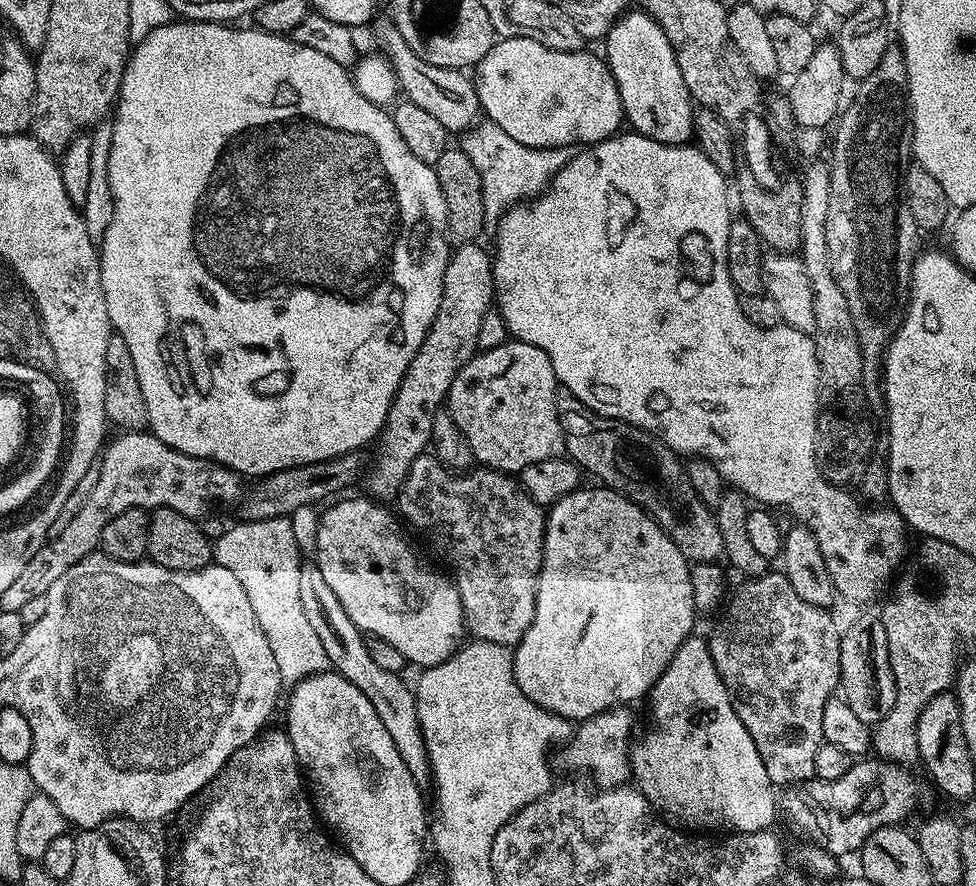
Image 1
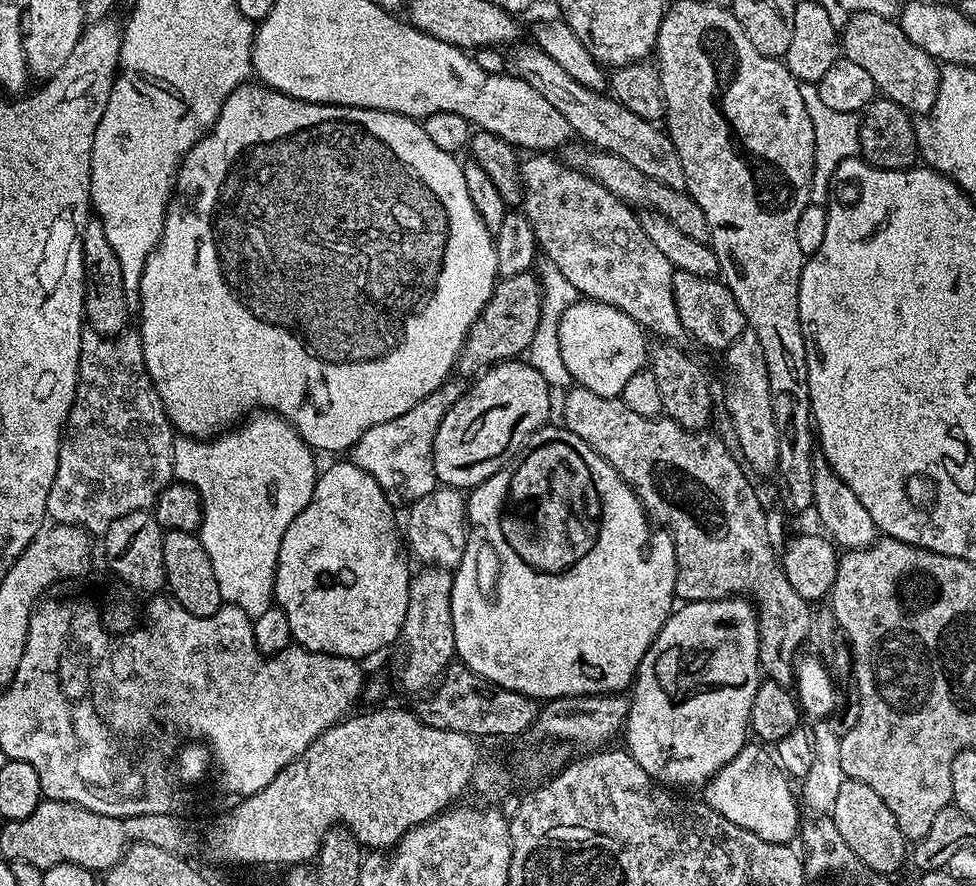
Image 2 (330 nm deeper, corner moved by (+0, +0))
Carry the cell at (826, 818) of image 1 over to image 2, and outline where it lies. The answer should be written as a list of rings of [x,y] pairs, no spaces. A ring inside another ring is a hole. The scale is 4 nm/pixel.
[[[749,742],[703,785],[702,800],[722,814],[722,818],[734,822],[734,826],[742,826],[742,830],[750,830],[750,834],[758,834],[767,844],[791,845],[802,827],[802,808],[791,786],[775,755],[759,743]]]

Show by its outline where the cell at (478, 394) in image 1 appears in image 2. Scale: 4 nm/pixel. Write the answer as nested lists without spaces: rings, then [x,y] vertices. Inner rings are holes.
[[[523,359],[501,360],[480,373],[467,385],[466,391],[446,410],[446,418],[434,434],[434,470],[436,479],[443,487],[457,490],[477,488],[486,478],[498,474],[498,470],[508,468],[520,455],[522,449],[535,432],[549,423],[548,411],[552,408],[553,393],[546,378],[534,370]]]

